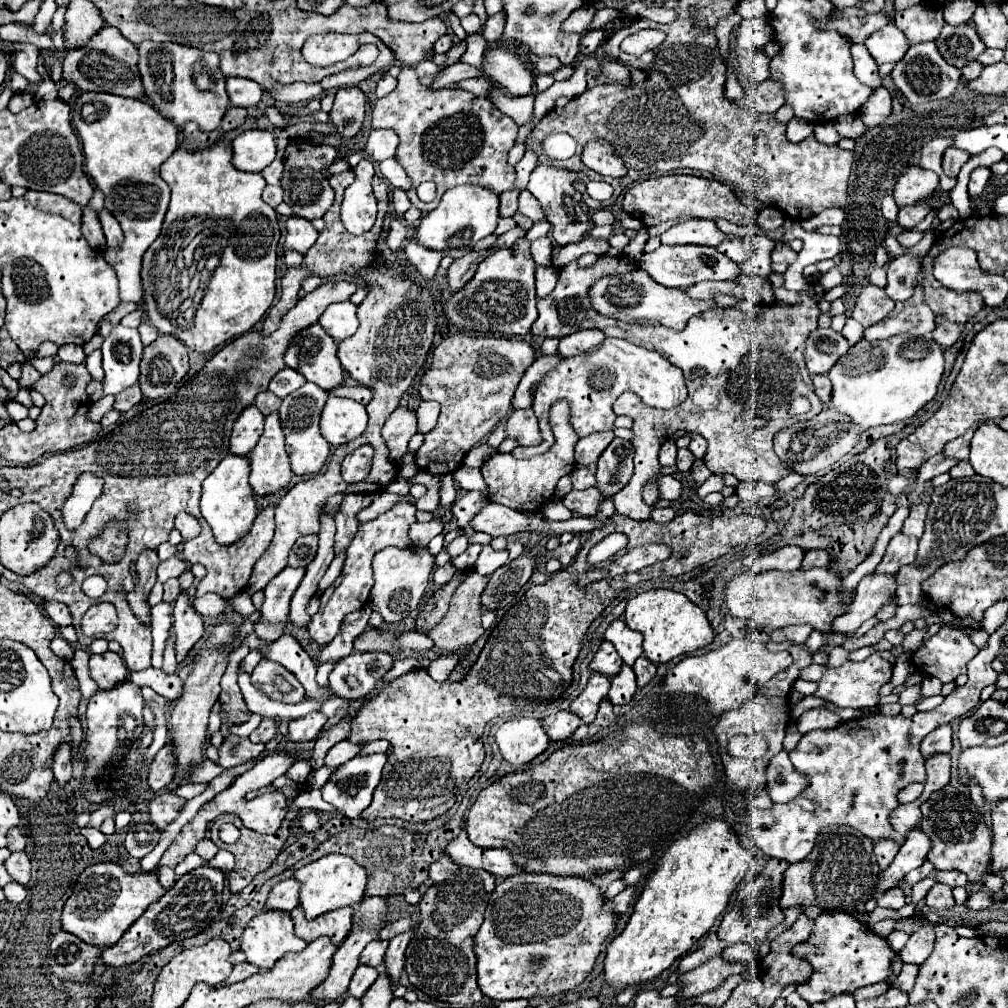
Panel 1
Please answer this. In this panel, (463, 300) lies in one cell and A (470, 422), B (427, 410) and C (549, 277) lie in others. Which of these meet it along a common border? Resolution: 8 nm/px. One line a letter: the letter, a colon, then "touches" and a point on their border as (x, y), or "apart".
A: touches (474, 333)
B: apart
C: touches (535, 282)

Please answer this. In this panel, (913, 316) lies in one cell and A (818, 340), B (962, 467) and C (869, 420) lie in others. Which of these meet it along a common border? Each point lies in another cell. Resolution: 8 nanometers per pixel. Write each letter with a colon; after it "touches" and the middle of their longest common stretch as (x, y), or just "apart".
A: apart
B: apart
C: touches (895, 335)

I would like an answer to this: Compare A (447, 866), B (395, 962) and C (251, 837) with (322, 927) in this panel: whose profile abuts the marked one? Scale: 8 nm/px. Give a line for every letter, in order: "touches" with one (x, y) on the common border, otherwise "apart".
A: apart
B: apart
C: apart

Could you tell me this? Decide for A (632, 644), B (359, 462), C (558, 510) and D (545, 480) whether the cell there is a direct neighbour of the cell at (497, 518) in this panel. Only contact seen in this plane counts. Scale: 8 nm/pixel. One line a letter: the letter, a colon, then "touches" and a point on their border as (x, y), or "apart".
A: apart
B: apart
C: touches (555, 520)
D: touches (511, 507)

